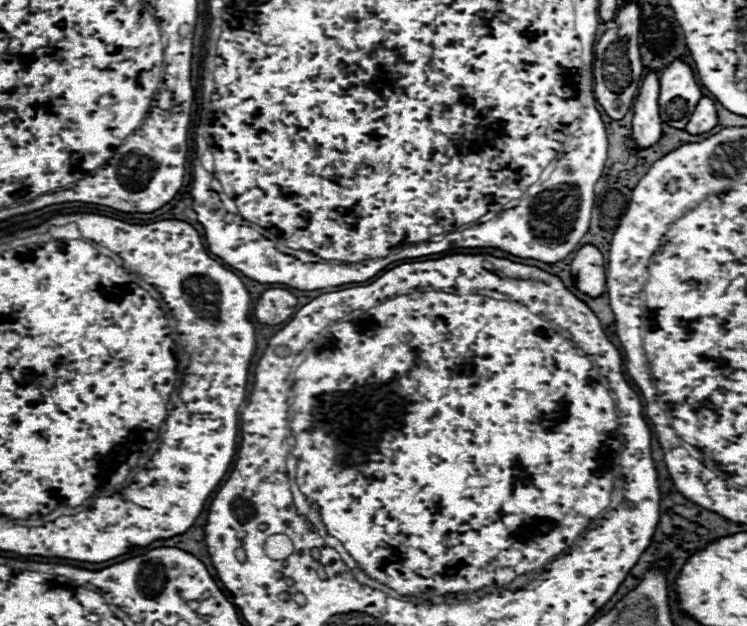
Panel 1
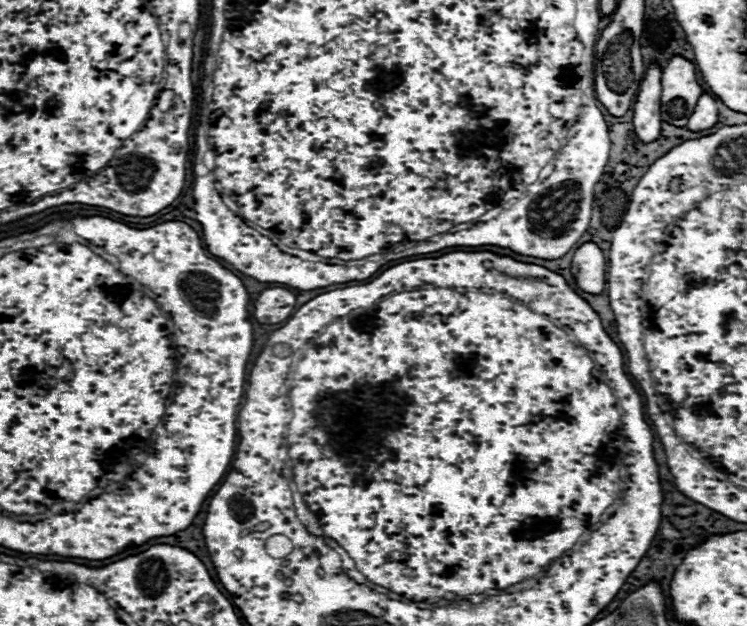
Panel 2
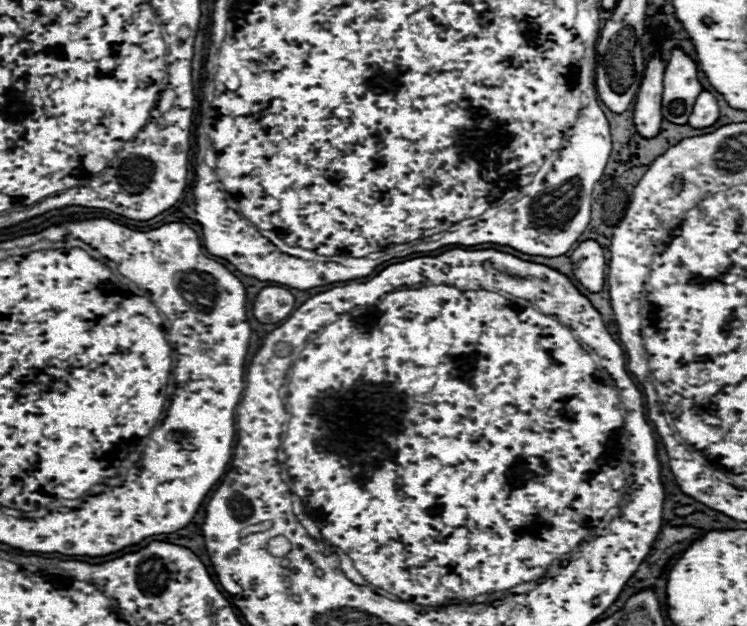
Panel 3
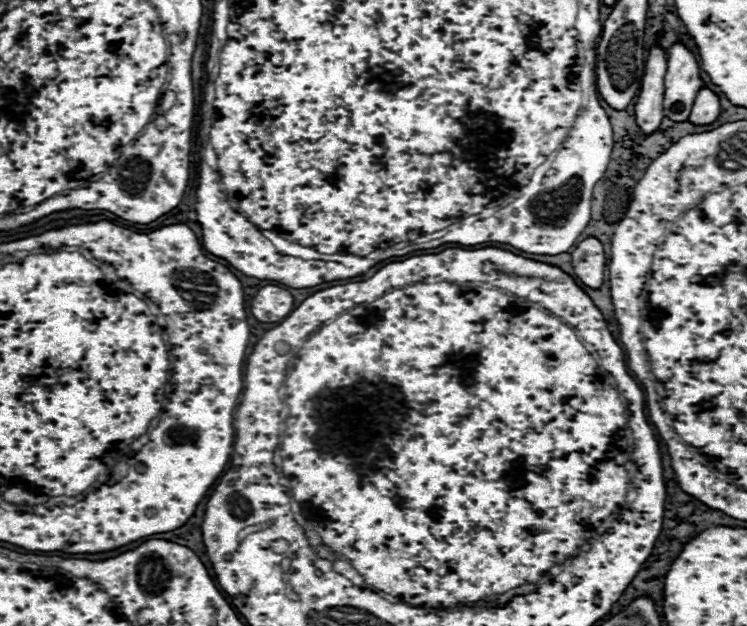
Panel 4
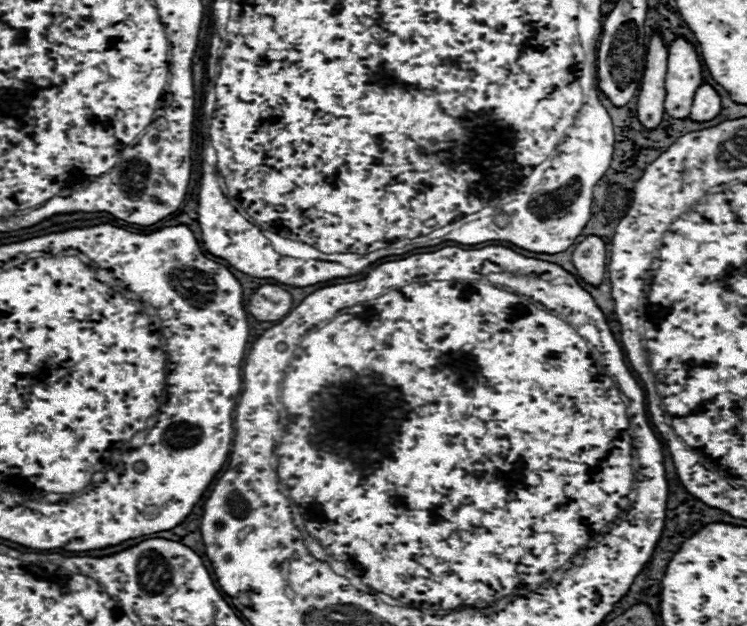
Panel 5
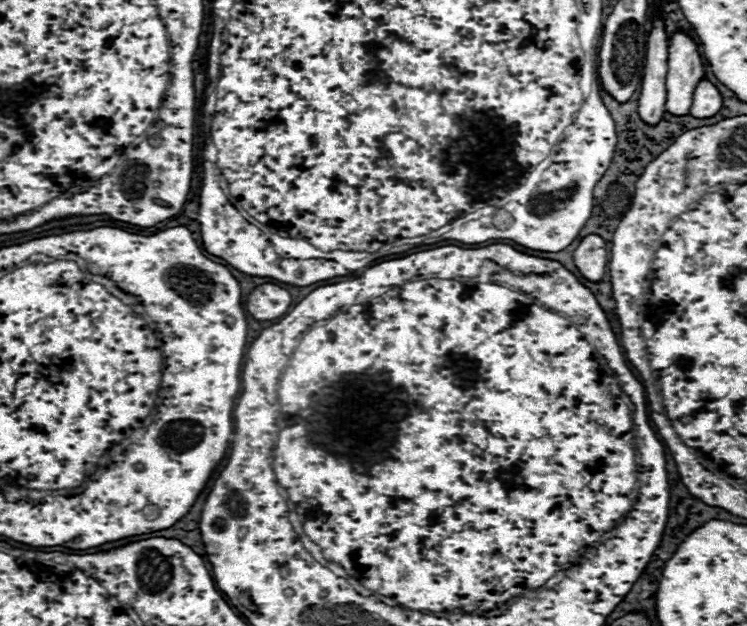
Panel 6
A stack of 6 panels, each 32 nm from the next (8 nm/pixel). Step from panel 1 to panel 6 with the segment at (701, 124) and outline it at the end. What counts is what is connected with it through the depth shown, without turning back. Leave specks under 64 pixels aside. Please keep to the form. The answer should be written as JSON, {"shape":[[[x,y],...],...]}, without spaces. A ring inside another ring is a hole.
{"shape":[[[706,78],[700,80],[696,92],[694,92],[694,102],[690,108],[690,114],[694,118],[712,118],[714,114],[718,114],[722,108],[722,96],[718,92],[718,88],[708,82]]]}

